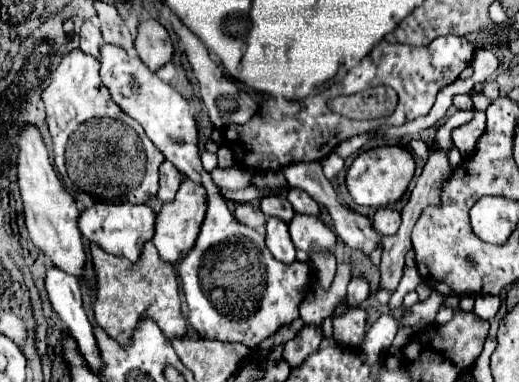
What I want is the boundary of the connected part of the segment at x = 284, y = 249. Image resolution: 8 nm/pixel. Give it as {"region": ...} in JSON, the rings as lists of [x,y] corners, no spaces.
{"region":[[[279,218],[267,220],[267,240],[265,240],[265,244],[279,262],[291,264],[295,260],[295,246],[289,238],[287,224],[283,220],[279,220]]]}

